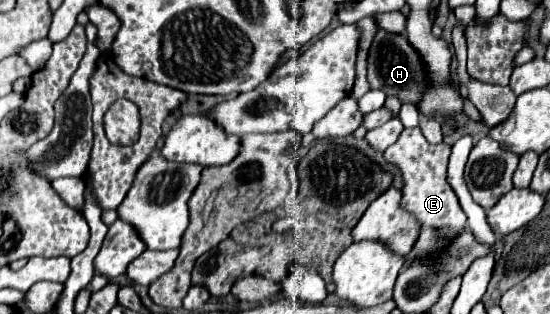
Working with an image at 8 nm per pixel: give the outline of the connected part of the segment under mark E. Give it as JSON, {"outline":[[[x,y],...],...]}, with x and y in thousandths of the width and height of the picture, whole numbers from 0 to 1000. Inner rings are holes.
{"outline":[[[736,408],[725,446],[700,478],[700,503],[711,522],[725,529],[733,548],[729,656],[765,707],[765,745],[740,828],[798,803],[805,783],[820,771],[820,758],[827,758],[849,720],[849,688],[838,669],[835,637],[813,580],[816,490],[820,490],[820,465],[805,452],[780,459],[762,408]]]}

